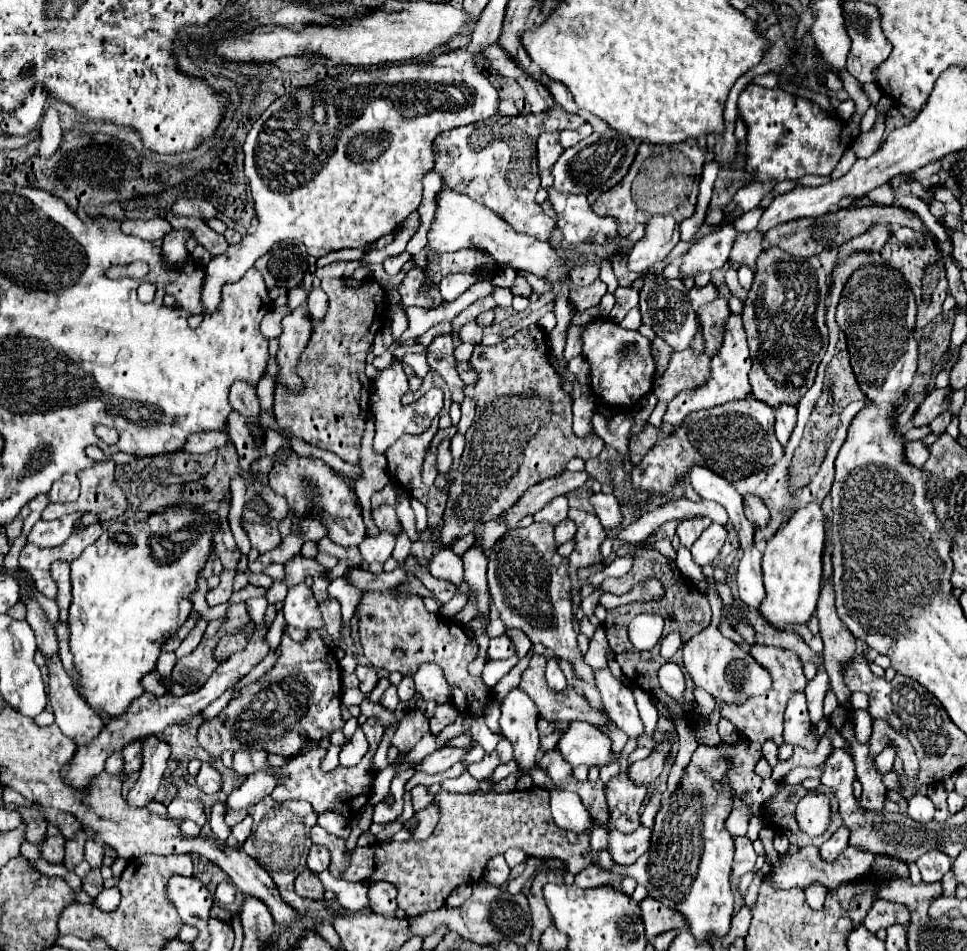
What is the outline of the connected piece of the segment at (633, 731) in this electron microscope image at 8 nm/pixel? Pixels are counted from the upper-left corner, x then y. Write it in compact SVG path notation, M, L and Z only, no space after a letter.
M609 668L603 670L593 670L595 674L595 688L601 694L603 706L609 714L609 718L617 724L617 728L621 728L629 738L639 738L645 734L643 722L639 718L633 694L627 686L621 684L621 680L617 680Z

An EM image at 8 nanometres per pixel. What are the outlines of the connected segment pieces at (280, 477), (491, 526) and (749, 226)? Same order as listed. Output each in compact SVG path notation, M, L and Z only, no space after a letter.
M291 452L287 458L275 460L267 478L269 478L269 486L277 494L287 498L289 508L293 508L293 516L297 520L301 520L311 512L321 512L321 518L329 530L327 536L333 542L347 546L347 544L359 544L365 538L365 524L359 508L355 506L355 492L349 490L347 484L339 476L335 476L325 462L317 458L297 456L295 452Z
M501 516L489 520L489 522L483 526L483 532L481 532L481 538L479 538L479 540L481 540L481 546L483 546L485 550L489 550L505 532L507 532L507 526L505 526L505 522L501 522Z
M754 208L753 210L744 213L738 220L732 223L735 229L740 231L751 231L757 227L757 224L761 218L761 214L764 212L761 208Z

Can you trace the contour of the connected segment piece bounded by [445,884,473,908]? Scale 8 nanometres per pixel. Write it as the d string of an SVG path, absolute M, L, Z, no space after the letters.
M464 884L456 888L447 898L445 904L448 907L459 907L467 898L470 898L472 894L472 885Z

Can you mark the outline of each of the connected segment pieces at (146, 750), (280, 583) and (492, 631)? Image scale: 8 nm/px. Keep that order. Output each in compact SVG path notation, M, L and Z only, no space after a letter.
M147 736L143 738L143 766L139 770L139 780L129 792L127 802L131 806L147 806L149 800L157 794L161 776L167 768L167 760L171 756L171 746L163 736Z
M273 580L271 588L267 588L265 592L265 598L269 604L275 604L275 602L281 602L287 594L287 582L285 580Z
M491 605L490 610L490 622L486 628L486 632L490 638L495 638L503 635L506 632L506 628L500 618L495 617L493 619L494 605Z

